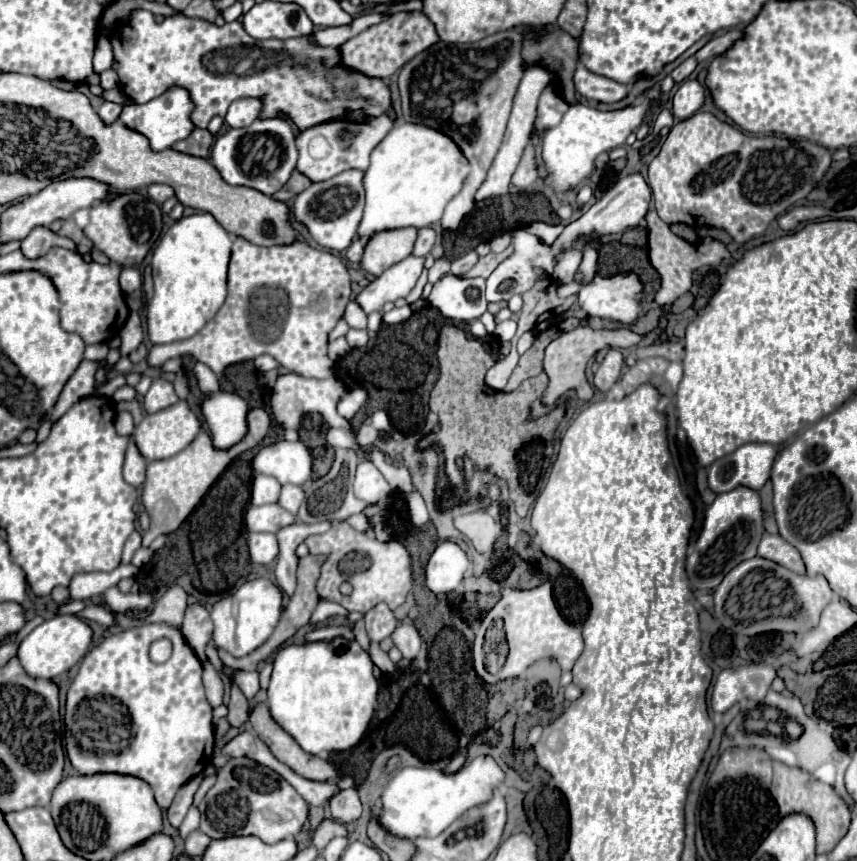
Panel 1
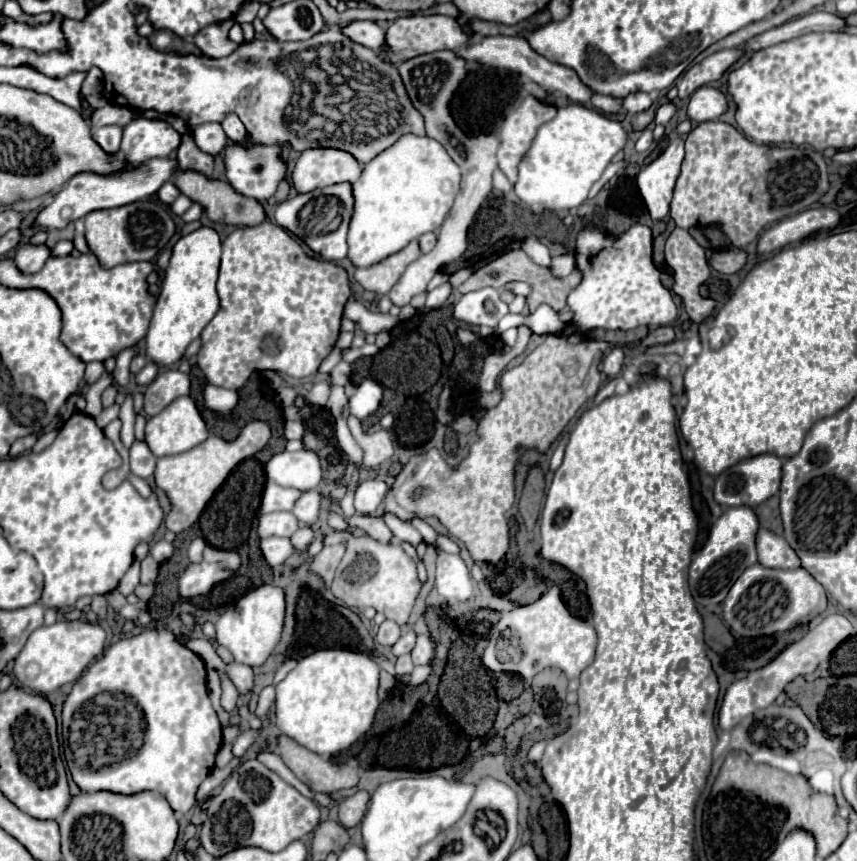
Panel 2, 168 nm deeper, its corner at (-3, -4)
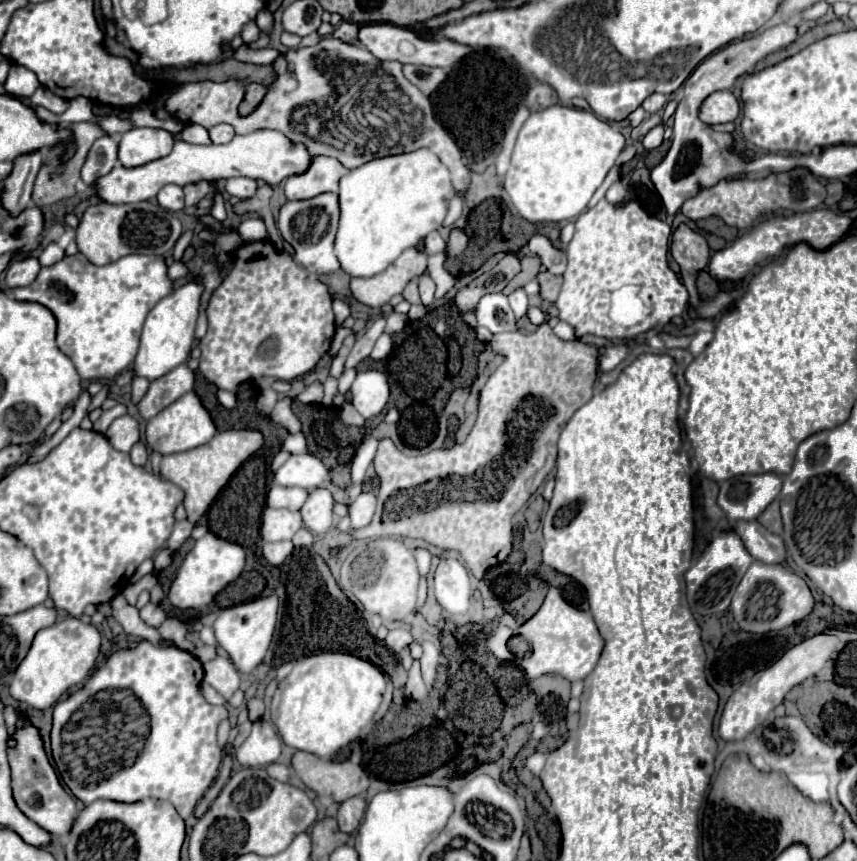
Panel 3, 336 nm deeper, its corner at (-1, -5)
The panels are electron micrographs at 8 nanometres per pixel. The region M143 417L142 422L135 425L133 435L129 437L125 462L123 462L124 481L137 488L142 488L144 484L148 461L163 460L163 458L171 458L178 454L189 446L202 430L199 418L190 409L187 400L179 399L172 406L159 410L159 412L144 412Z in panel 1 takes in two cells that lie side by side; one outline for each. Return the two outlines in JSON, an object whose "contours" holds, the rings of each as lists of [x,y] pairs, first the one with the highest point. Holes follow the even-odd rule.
{"contours":[[[[179,399],[172,406],[159,410],[159,412],[144,412],[143,417],[142,422],[135,425],[132,437],[137,443],[138,450],[141,450],[142,456],[147,461],[171,458],[189,446],[202,430],[199,418],[190,409],[187,400]]],[[[129,437],[127,450],[125,453],[125,462],[123,462],[123,477],[124,481],[131,486],[142,488],[146,478],[148,461],[138,450],[137,443],[133,437]]]]}

